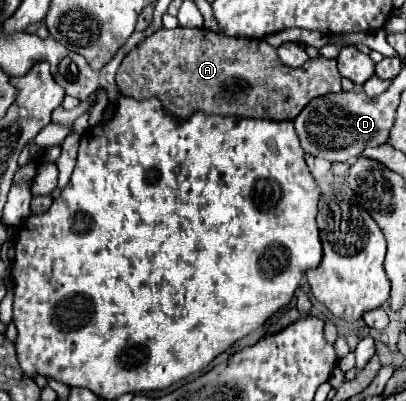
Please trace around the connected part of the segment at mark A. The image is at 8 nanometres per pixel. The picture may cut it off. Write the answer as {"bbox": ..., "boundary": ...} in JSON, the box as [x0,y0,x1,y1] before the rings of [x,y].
{"bbox":[116,27,342,121],"boundary":[[[176,27],[176,29],[158,29],[154,35],[150,35],[144,43],[140,43],[138,47],[134,47],[128,57],[124,57],[124,61],[120,63],[120,69],[116,73],[116,85],[120,89],[122,95],[128,95],[128,97],[134,97],[134,99],[150,99],[150,97],[158,97],[164,105],[166,111],[174,113],[176,117],[184,119],[188,115],[192,115],[194,111],[204,111],[204,113],[214,113],[214,115],[234,115],[234,117],[268,117],[268,119],[274,119],[274,121],[292,121],[312,99],[316,97],[322,97],[322,95],[328,95],[328,93],[336,93],[336,91],[342,91],[340,89],[340,73],[336,69],[336,59],[326,59],[326,57],[316,57],[316,59],[310,59],[306,65],[298,67],[298,69],[292,69],[292,67],[286,67],[278,55],[276,55],[276,49],[270,47],[268,43],[264,41],[244,41],[244,37],[224,37],[224,35],[218,35],[210,29],[186,29],[186,27]]]}

